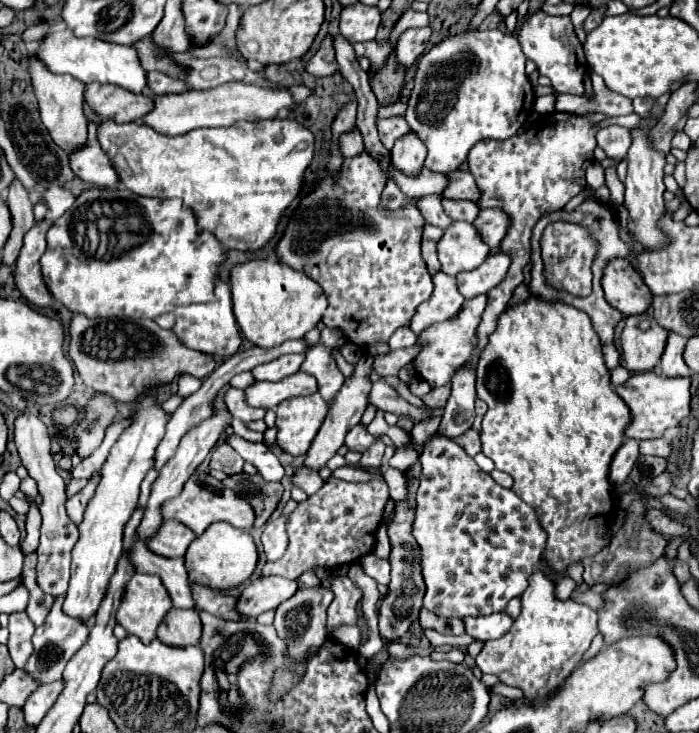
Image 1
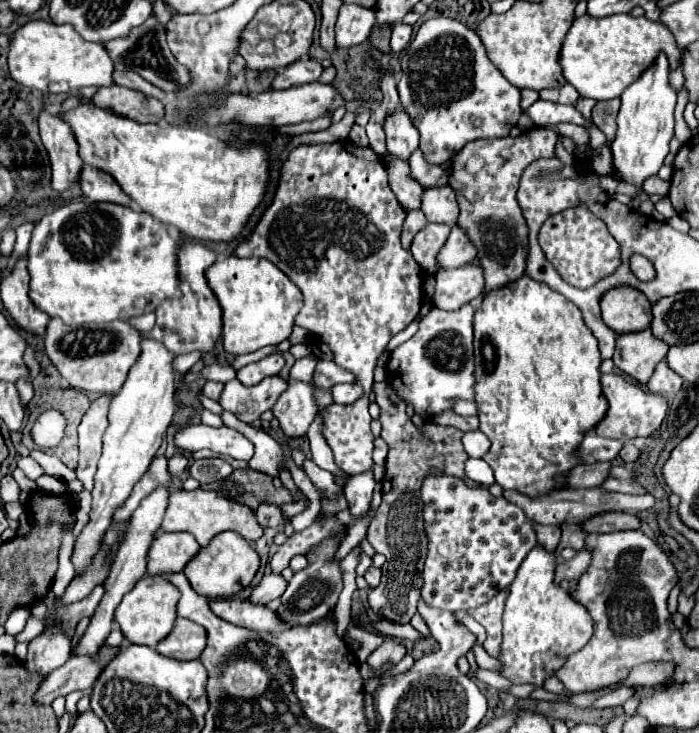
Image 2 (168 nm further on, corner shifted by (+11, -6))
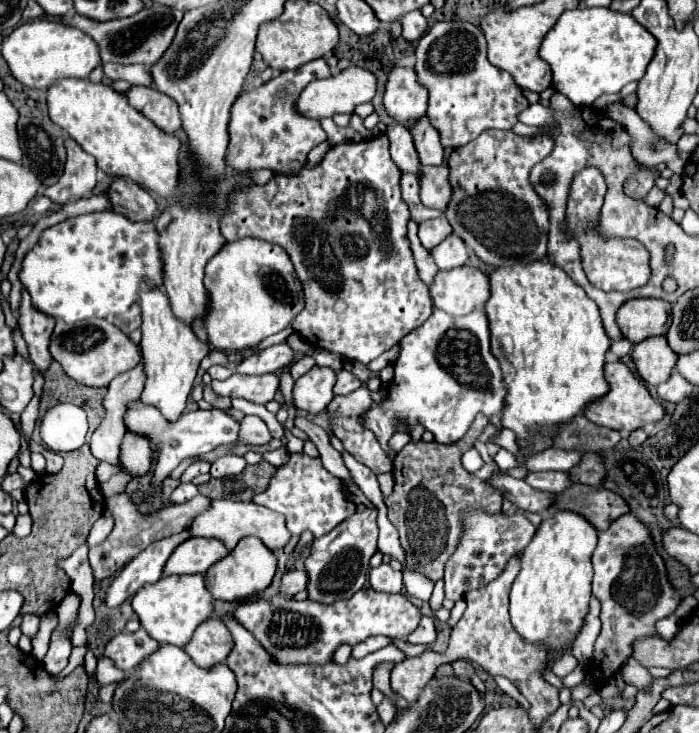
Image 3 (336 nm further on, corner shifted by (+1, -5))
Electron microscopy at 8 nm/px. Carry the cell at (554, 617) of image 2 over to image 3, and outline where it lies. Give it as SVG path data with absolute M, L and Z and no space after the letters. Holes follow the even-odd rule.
M553 512L545 518L535 538L521 552L521 572L511 588L511 624L529 642L543 642L547 650L563 650L583 628L591 598L591 554L597 546L597 530L585 518L571 512Z

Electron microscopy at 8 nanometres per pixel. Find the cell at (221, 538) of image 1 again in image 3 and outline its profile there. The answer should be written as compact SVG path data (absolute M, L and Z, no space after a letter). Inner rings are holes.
M249 536L249 538L239 540L235 550L231 550L227 558L219 560L215 566L211 566L211 570L207 570L205 584L215 600L235 602L235 600L245 600L257 592L263 592L271 584L275 570L277 570L275 554L267 550L263 542L259 542L259 538Z

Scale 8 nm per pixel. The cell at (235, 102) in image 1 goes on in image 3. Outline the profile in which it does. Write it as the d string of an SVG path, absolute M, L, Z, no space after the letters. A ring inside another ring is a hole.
M349 66L345 70L341 70L335 76L329 76L325 80L313 80L299 96L297 102L297 110L309 118L329 118L335 114L351 114L355 110L357 104L363 102L371 102L375 96L375 88L377 88L377 78L371 70L361 68L361 66Z

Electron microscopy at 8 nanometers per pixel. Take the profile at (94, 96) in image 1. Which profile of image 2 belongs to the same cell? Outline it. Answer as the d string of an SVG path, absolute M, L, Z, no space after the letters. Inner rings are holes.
M119 85L101 87L93 95L91 101L93 101L93 105L97 105L101 109L113 111L113 113L133 119L137 123L159 123L159 119L163 117L161 101L141 95L139 91L119 87Z

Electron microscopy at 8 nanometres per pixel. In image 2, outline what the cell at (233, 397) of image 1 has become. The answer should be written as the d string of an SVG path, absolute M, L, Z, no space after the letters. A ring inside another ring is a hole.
M207 381L205 385L203 385L203 395L205 397L209 397L209 399L213 399L213 401L217 401L219 397L221 397L221 391L223 391L223 383L217 383L217 381Z

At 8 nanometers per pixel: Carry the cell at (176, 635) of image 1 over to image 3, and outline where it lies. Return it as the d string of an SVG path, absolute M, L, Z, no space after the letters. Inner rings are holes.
M211 616L207 622L203 622L195 630L191 642L185 646L185 652L201 668L211 668L215 664L225 662L231 650L233 650L231 632L217 616Z

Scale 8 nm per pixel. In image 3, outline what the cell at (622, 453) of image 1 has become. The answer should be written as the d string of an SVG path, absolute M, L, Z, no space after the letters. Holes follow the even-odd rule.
M527 472L525 476L525 482L537 490L543 490L543 492L563 492L567 486L571 486L571 480L567 476L567 472Z

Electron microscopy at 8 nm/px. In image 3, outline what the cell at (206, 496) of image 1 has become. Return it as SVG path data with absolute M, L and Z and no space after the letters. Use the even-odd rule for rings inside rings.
M213 500L211 508L199 514L193 524L189 526L193 536L211 536L223 540L223 544L233 550L237 542L245 536L259 538L269 550L285 548L285 544L291 540L291 532L285 526L285 518L273 510L267 510L263 506L257 506L253 502L233 502L233 500Z

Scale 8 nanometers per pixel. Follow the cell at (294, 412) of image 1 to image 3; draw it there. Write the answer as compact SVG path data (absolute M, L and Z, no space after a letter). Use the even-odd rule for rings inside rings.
M313 366L307 374L303 374L293 388L293 400L297 408L309 410L313 414L327 408L333 400L335 386L335 370L327 366Z

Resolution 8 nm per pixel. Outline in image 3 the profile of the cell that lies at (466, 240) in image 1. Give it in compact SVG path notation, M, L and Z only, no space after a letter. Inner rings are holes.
M441 214L439 218L433 218L433 220L427 220L423 224L419 224L419 240L421 244L431 250L435 248L443 238L447 238L451 234L451 224L447 222L447 218Z

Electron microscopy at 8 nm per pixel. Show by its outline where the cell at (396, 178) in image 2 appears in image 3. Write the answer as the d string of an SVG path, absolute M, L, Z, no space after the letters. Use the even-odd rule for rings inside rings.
M391 122L387 126L387 138L391 142L391 158L393 162L399 166L399 170L403 172L415 172L417 176L421 176L419 172L419 156L415 152L413 146L413 138L411 132L405 126L399 126L399 122Z

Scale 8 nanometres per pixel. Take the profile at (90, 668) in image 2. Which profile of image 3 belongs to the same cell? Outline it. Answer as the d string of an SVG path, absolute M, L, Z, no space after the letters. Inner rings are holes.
M139 628L137 632L121 632L113 636L105 646L105 656L109 656L119 668L129 674L157 648L159 642L155 642L143 628Z

